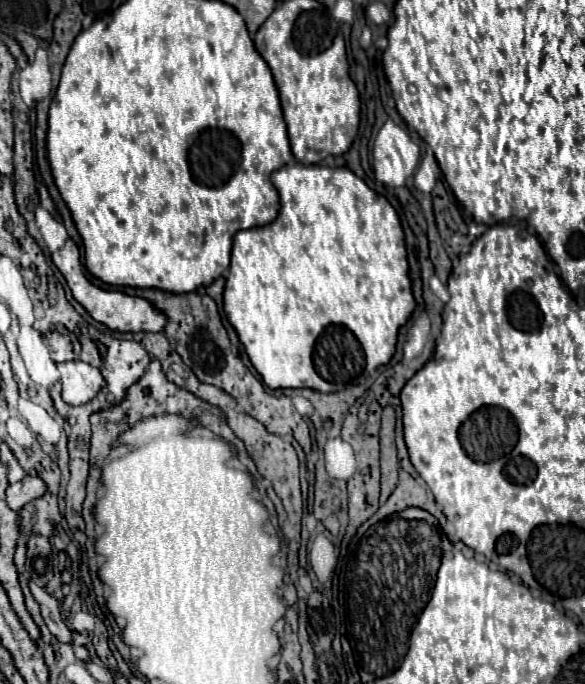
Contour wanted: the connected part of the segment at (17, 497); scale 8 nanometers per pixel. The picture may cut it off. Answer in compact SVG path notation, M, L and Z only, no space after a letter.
M26 476L24 480L9 485L6 490L6 502L14 512L18 512L24 504L28 504L30 500L36 500L44 492L46 492L46 486L40 478Z

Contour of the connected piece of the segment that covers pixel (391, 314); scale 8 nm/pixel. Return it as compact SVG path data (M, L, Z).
M297 162L290 168L280 168L272 172L272 184L276 186L280 194L280 212L278 218L262 228L250 228L240 230L234 236L232 246L232 258L230 258L230 274L226 278L224 288L224 312L228 322L234 326L252 366L262 376L264 384L272 390L278 388L312 388L318 392L340 392L348 386L358 384L360 380L366 380L372 370L378 366L384 366L390 362L394 348L396 348L396 336L398 328L406 324L408 316L412 314L416 302L412 296L412 284L408 278L408 260L406 260L406 246L404 246L404 232L398 220L396 210L390 206L390 202L370 190L364 180L354 176L348 168L332 168L322 164L303 165Z

